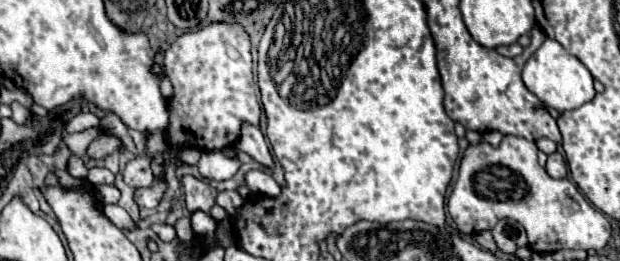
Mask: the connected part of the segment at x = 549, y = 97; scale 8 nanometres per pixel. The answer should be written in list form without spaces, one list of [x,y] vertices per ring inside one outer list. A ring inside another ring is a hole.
[[[547,38],[541,44],[541,48],[527,60],[523,68],[523,82],[543,104],[555,108],[557,112],[579,108],[585,102],[593,100],[595,96],[593,76],[585,68],[585,64],[577,60],[573,54],[569,54],[557,40],[551,40],[551,38]]]

